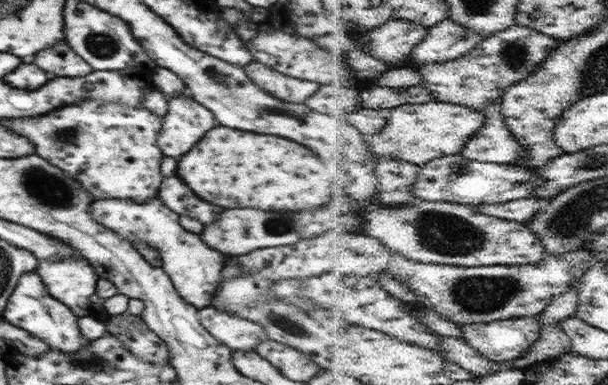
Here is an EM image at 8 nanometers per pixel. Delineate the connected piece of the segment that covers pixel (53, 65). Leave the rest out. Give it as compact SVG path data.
M65 41L49 47L47 51L39 51L39 55L33 57L33 63L57 77L83 77L91 73L91 67L79 55L75 55Z

